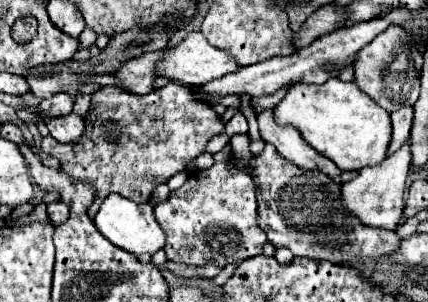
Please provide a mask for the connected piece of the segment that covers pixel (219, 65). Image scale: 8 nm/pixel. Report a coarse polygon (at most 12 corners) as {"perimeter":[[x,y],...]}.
{"perimeter":[[202,33],[168,47],[158,75],[186,87],[236,73],[230,53]]}

